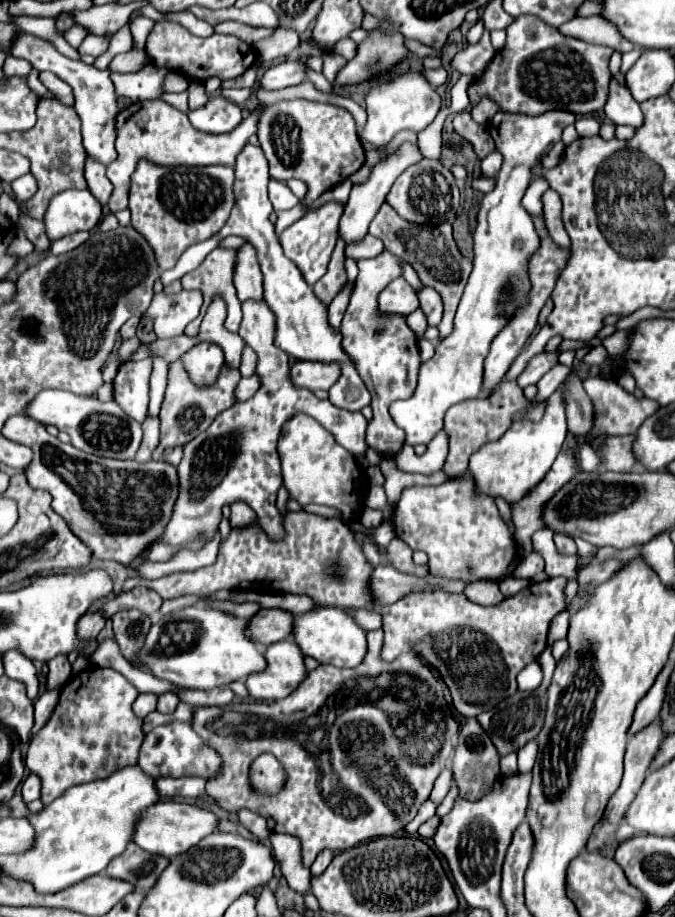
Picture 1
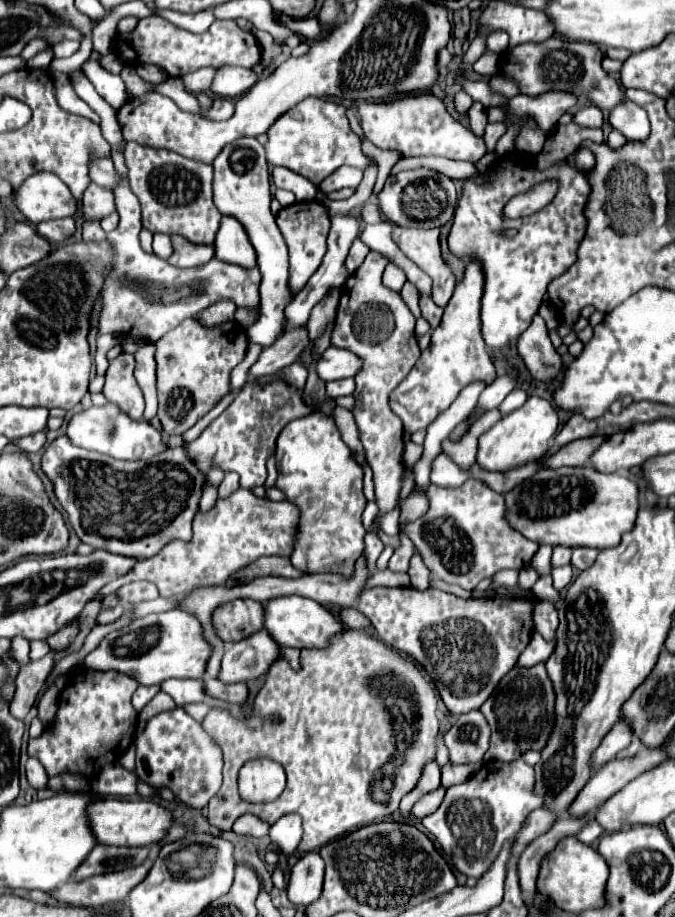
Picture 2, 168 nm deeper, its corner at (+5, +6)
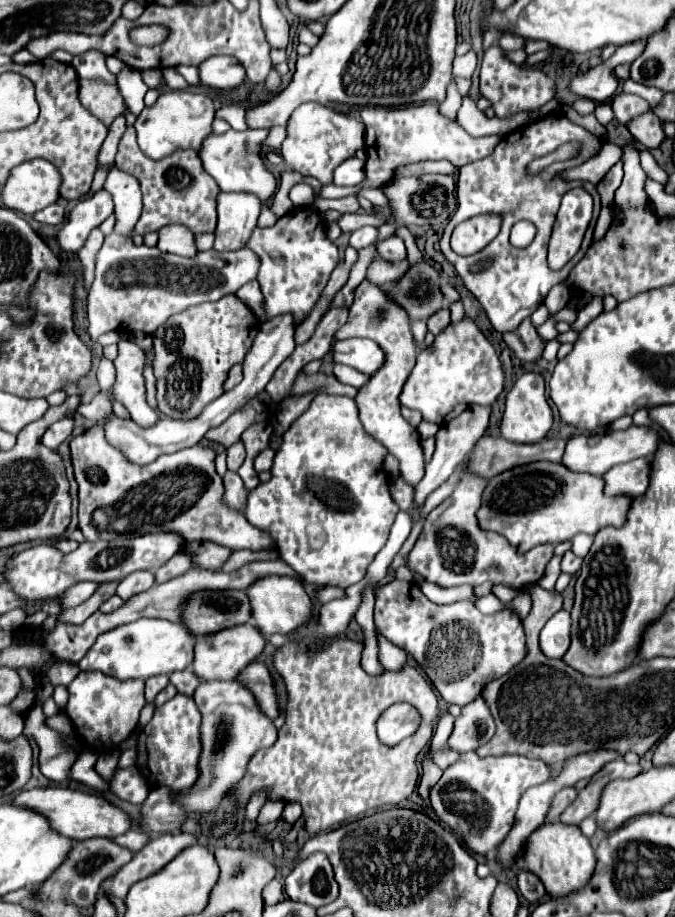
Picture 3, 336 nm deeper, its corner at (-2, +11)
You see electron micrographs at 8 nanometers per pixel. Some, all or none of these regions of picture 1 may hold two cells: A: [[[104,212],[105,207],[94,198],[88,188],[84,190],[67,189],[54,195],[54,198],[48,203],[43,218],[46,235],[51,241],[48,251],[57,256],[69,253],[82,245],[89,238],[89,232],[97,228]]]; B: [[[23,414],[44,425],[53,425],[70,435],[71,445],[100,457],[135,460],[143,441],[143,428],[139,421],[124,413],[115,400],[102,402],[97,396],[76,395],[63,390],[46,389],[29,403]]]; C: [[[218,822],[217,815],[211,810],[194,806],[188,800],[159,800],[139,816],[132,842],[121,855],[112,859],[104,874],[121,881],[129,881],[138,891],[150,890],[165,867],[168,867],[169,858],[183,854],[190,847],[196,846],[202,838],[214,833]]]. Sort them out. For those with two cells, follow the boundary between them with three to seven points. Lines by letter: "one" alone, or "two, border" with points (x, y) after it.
A: two, border (89, 231), (76, 230), (51, 241)
B: one
C: two, border (132, 842), (149, 853), (161, 854), (168, 858)

